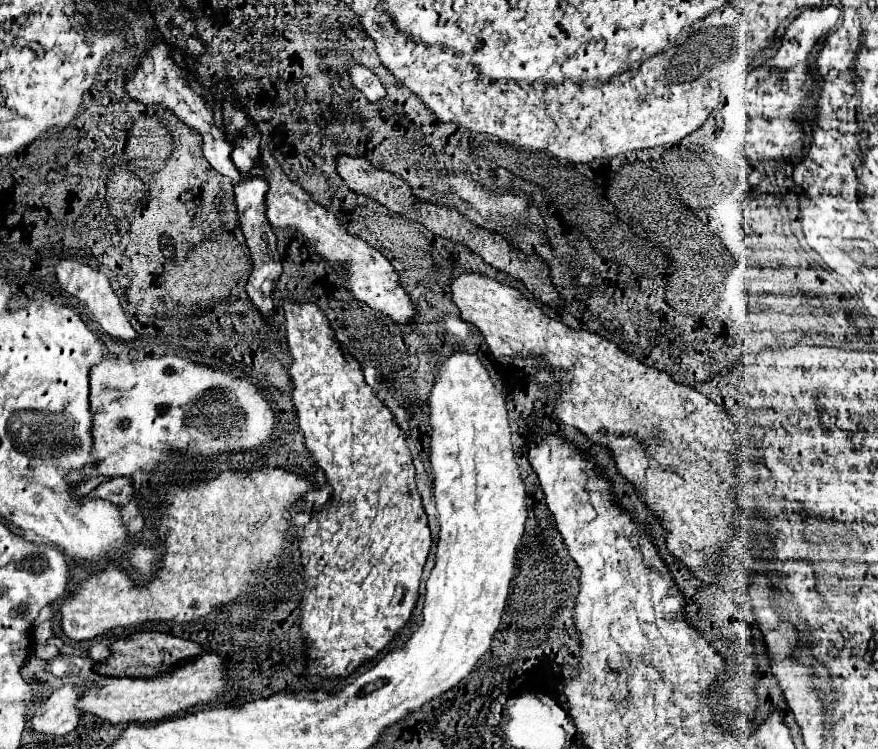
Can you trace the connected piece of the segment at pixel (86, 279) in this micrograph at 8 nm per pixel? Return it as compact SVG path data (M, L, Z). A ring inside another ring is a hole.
M63 259L63 261L59 261L59 263L55 265L55 275L57 275L59 285L61 285L67 293L75 295L77 299L81 299L81 301L91 309L91 313L95 315L95 319L99 321L99 325L101 325L107 333L111 333L111 335L115 335L115 337L121 337L121 339L127 339L127 341L137 337L137 333L133 331L133 327L129 325L129 321L127 321L127 317L125 317L125 313L123 313L123 309L121 309L121 303L119 303L117 295L113 293L113 287L111 287L109 279L107 279L103 273L99 273L99 271L95 271L95 269L91 269L91 267L83 265L83 263L77 263L77 261L73 261L73 259Z

